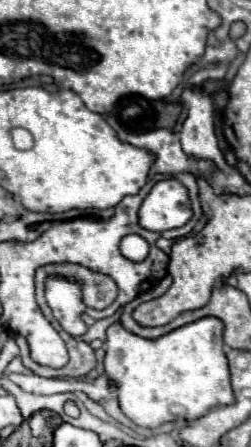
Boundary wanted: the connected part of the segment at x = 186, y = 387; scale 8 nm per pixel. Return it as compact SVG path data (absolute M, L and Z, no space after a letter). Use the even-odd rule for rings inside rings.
M215 316L199 318L155 340L139 338L137 334L125 330L121 322L115 322L107 328L105 348L107 378L117 382L121 410L127 414L129 420L133 420L139 426L157 428L159 424L169 420L191 420L203 416L213 406L225 406L235 402L229 384L229 366L223 352L223 322Z

